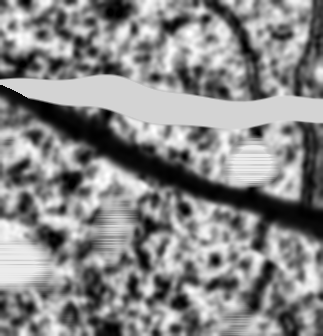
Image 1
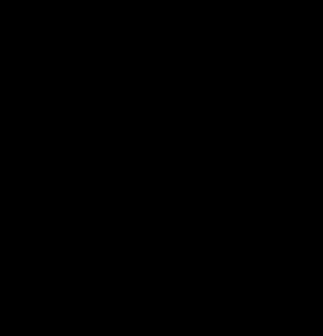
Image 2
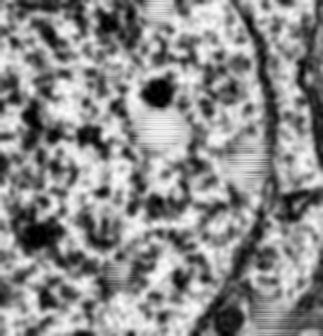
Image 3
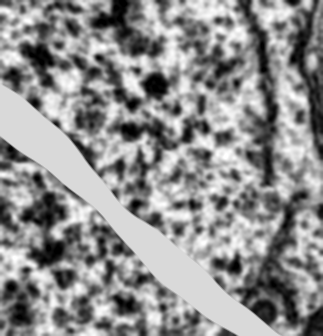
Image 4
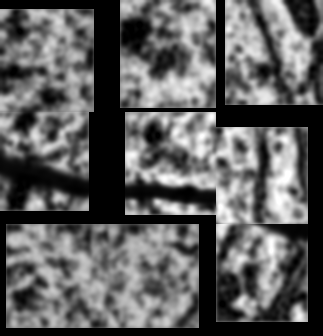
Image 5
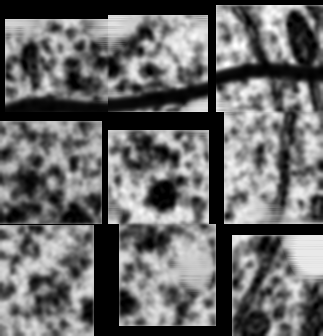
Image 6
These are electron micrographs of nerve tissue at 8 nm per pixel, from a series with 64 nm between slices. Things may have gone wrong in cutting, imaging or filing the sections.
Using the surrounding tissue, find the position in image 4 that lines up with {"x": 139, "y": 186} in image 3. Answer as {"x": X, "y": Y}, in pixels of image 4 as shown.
{"x": 171, "y": 178}

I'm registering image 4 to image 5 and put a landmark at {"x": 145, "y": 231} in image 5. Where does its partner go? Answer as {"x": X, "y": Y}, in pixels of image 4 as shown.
{"x": 189, "y": 239}

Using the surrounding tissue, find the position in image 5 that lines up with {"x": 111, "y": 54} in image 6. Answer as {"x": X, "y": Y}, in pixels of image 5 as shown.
{"x": 126, "y": 23}

